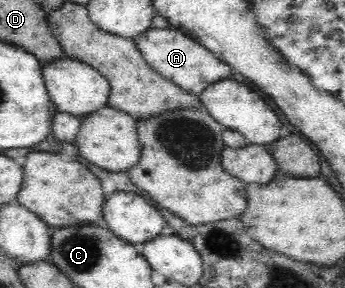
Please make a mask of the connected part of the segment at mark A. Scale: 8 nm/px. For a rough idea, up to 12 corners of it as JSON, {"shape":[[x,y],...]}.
{"shape":[[179,30],[132,41],[151,69],[200,96],[230,77],[225,62]]}

